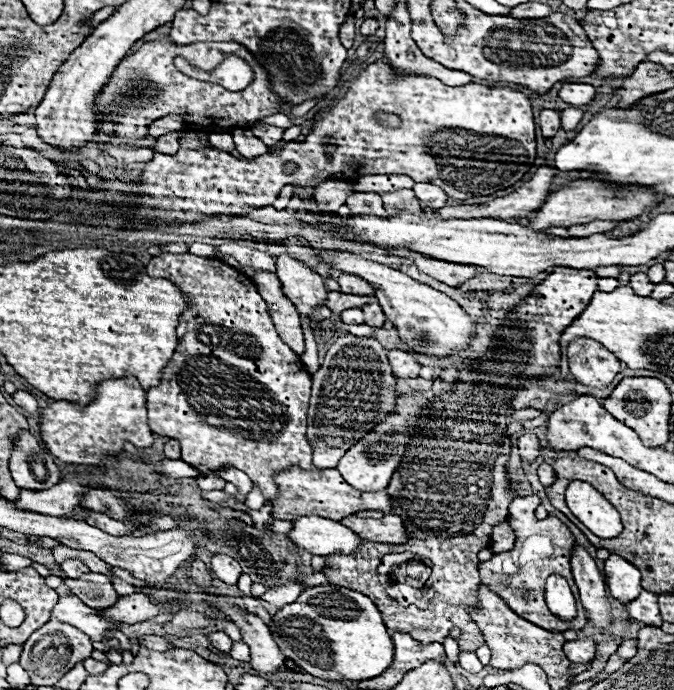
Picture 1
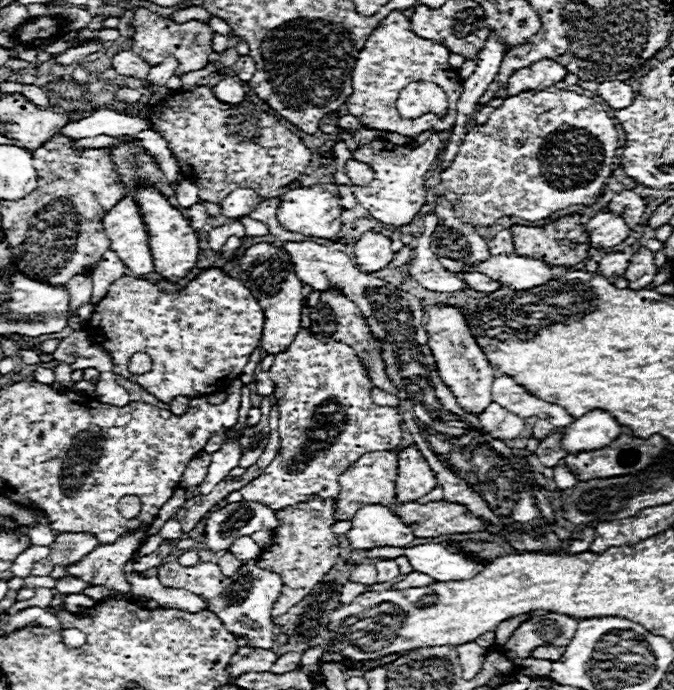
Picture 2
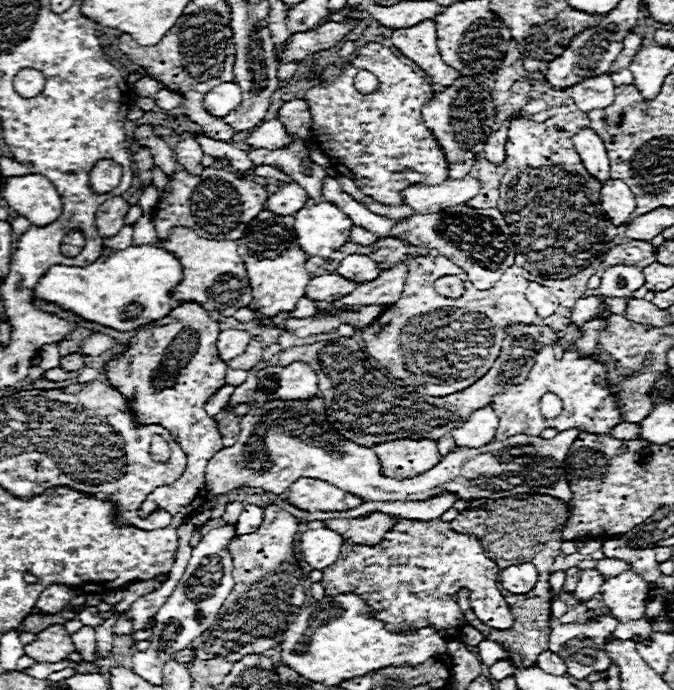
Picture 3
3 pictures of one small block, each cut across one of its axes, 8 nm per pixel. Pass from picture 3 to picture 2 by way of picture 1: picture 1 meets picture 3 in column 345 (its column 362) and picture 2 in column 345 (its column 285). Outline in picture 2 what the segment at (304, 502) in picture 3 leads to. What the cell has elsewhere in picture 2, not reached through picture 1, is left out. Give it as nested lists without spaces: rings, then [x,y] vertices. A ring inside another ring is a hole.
[[[384,450],[384,452],[370,452],[360,456],[342,476],[340,476],[340,500],[336,500],[336,518],[338,520],[352,520],[354,514],[368,504],[384,504],[392,506],[396,502],[394,480],[398,472],[398,452]]]

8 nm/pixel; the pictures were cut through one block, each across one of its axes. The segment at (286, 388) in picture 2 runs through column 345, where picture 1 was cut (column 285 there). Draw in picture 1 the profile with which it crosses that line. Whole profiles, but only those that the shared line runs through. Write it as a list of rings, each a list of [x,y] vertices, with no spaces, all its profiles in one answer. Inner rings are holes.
[[[186,252],[183,254],[164,253],[162,256],[158,256],[158,258],[152,258],[150,264],[146,266],[146,272],[152,278],[174,278],[172,282],[180,288],[180,292],[184,294],[184,298],[188,298],[188,308],[180,314],[180,324],[176,326],[176,332],[178,332],[176,352],[170,358],[170,362],[162,368],[160,384],[158,386],[152,386],[148,390],[148,424],[150,424],[150,430],[154,434],[160,434],[160,436],[178,440],[180,446],[182,446],[182,460],[188,462],[188,464],[192,464],[202,476],[216,474],[216,472],[220,472],[220,468],[224,468],[224,464],[228,464],[228,466],[234,466],[234,468],[246,472],[250,476],[250,480],[262,490],[262,496],[266,500],[278,498],[278,486],[274,482],[274,474],[276,472],[288,470],[292,466],[300,466],[304,470],[312,470],[314,468],[312,466],[312,446],[306,440],[306,410],[308,410],[310,386],[312,386],[312,380],[310,380],[310,374],[306,372],[306,366],[302,364],[300,356],[294,354],[278,338],[278,334],[276,334],[276,330],[272,326],[272,320],[270,320],[266,302],[260,298],[260,294],[254,288],[252,280],[248,276],[244,276],[240,270],[224,264],[222,260],[216,260],[216,258],[200,258],[200,256],[194,256],[194,254],[188,254]]]

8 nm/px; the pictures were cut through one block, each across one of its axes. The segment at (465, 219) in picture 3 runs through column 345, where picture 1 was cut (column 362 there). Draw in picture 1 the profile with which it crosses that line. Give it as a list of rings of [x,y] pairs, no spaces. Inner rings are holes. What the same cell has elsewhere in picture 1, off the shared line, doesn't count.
[[[352,192],[346,198],[348,208],[354,214],[374,214],[374,216],[386,216],[386,210],[382,208],[382,198],[376,192]]]

